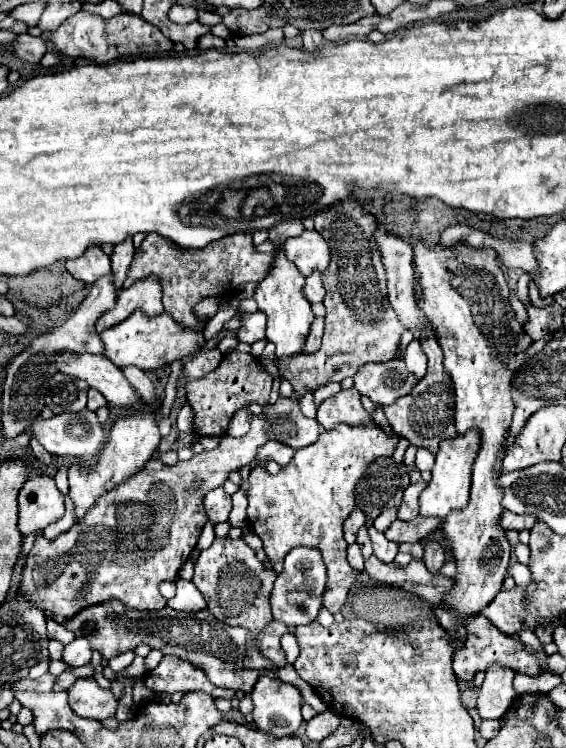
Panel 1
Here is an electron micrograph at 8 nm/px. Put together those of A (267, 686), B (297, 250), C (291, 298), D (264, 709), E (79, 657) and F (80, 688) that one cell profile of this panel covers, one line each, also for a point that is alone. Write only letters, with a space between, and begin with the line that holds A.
A D
B
C
E
F

